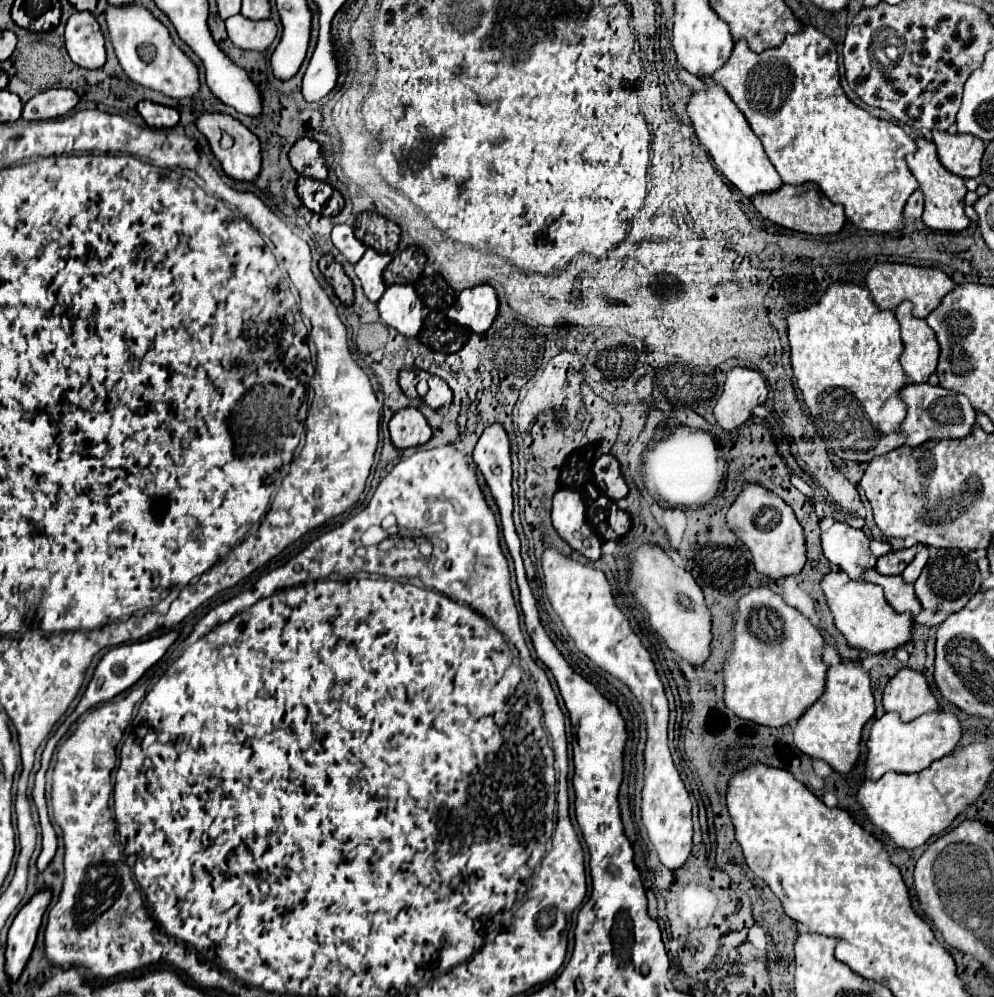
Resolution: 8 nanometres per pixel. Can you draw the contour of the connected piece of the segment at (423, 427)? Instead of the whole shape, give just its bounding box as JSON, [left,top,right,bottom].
[390,407,432,449]

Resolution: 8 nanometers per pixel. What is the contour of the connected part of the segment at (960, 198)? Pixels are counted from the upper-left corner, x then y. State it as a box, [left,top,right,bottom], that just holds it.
[906,137,970,233]

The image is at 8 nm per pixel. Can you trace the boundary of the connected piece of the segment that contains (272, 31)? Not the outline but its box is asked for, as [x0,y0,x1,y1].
[226,15,276,51]

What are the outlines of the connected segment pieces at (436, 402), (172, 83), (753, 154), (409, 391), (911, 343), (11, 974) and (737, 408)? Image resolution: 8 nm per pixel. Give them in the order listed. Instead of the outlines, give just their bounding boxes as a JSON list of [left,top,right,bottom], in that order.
[[424,375,452,409],[106,1,200,99],[686,77,782,197],[400,369,418,399],[894,301,940,383],[6,891,50,981],[714,367,768,431]]

